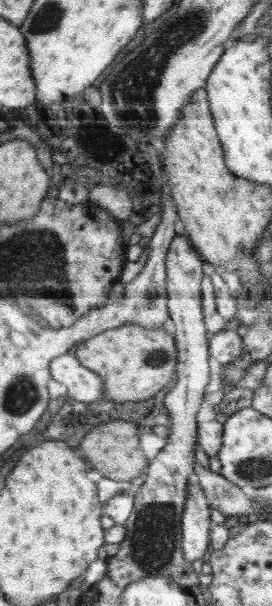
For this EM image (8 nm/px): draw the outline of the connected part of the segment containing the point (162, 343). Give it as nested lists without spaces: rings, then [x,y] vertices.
[[[125,323],[115,329],[102,331],[78,345],[74,354],[84,367],[102,377],[104,399],[118,403],[152,401],[174,379],[178,357],[176,337],[171,327],[146,329],[137,323]]]

